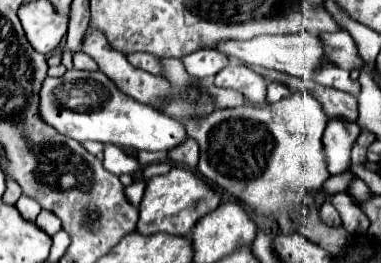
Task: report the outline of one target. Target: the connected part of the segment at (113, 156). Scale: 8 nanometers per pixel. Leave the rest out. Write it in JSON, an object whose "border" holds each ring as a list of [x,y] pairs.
{"border":[[[105,144],[103,167],[107,171],[111,171],[113,175],[121,175],[121,173],[133,175],[139,169],[139,163],[133,157],[129,157],[123,149],[119,149],[113,144]]]}

